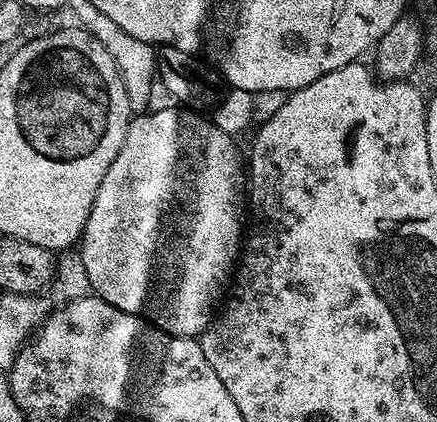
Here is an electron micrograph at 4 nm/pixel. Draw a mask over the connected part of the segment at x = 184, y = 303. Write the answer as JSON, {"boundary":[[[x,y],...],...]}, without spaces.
{"boundary":[[[179,107],[155,113],[139,113],[131,120],[124,135],[124,143],[120,147],[120,155],[112,159],[112,167],[108,167],[108,175],[104,175],[100,191],[96,191],[96,203],[92,203],[92,211],[88,215],[88,223],[84,227],[80,242],[82,266],[86,272],[85,284],[94,288],[91,289],[93,296],[112,303],[112,307],[120,311],[135,313],[174,337],[195,339],[201,338],[203,331],[214,320],[220,302],[227,296],[228,286],[240,261],[240,250],[244,245],[244,218],[248,213],[248,173],[244,168],[243,150],[242,153],[238,150],[238,145],[234,142],[237,140],[231,134],[220,131],[220,127],[216,127],[213,120],[206,118],[205,121],[202,117],[205,116]]]}

